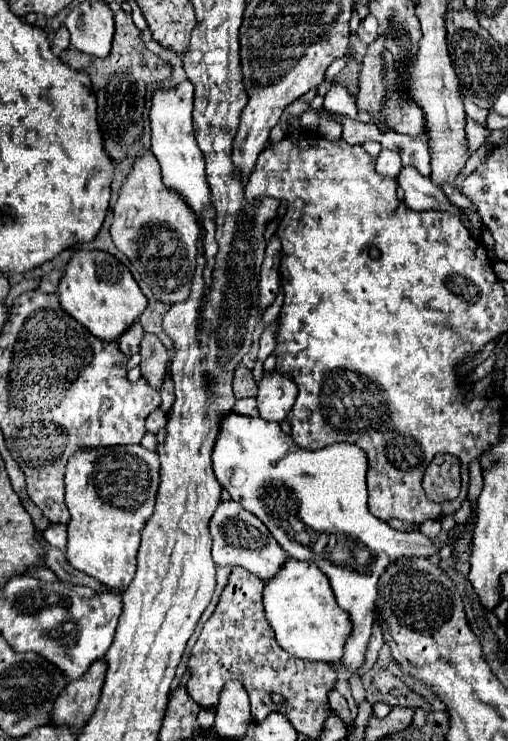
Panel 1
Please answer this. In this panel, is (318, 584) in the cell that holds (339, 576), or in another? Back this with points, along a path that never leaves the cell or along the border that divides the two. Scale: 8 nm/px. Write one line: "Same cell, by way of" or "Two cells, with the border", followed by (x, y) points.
Two cells, with the border (289, 557), (296, 560), (314, 562), (328, 577), (340, 608), (350, 615), (352, 635), (344, 646), (344, 657), (342, 660)

